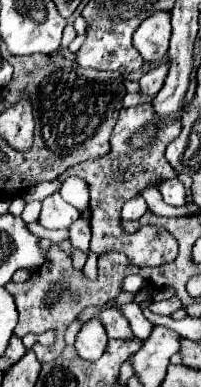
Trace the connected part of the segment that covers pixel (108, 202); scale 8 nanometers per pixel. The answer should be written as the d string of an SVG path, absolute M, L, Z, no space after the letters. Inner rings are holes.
M137 105L137 107L121 109L119 119L117 119L117 125L115 125L115 129L113 129L113 133L111 133L111 153L109 153L109 155L105 155L105 157L101 157L101 159L97 159L97 161L93 159L93 161L85 161L85 163L81 163L81 165L75 165L75 167L67 169L67 173L59 175L57 179L51 182L43 182L35 187L30 187L25 190L21 196L26 202L42 202L49 195L59 191L63 181L65 181L67 177L81 177L81 179L89 185L89 195L91 195L91 229L93 229L91 251L93 251L93 253L101 255L101 253L105 253L105 251L122 252L128 257L131 263L138 267L155 267L171 263L171 261L177 257L177 249L179 249L179 247L177 247L177 241L171 237L171 233L163 231L159 226L143 226L134 234L129 235L125 233L125 231L121 229L121 207L123 207L125 201L141 195L149 185L153 185L153 183L157 183L157 181L163 181L163 179L177 177L177 175L175 175L175 169L171 169L171 165L169 165L167 159L165 159L165 147L167 147L169 141L173 141L173 139L179 135L179 131L181 131L181 123L179 123L179 121L171 121L171 119L163 121L163 117L157 117L157 113L151 109L151 105ZM151 123L155 123L155 127L157 127L157 133L155 133L153 141L147 143L143 149L131 149L131 145L129 145L131 137L133 137L135 133L139 133L145 125L151 125Z

